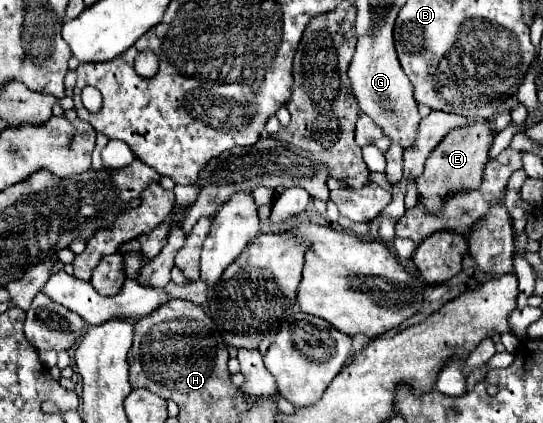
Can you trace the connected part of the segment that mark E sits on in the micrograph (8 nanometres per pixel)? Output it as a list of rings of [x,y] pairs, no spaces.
[[[478,121],[472,127],[454,129],[444,137],[444,141],[426,159],[424,173],[416,179],[418,201],[424,201],[424,209],[428,209],[428,213],[436,213],[436,209],[440,209],[440,201],[444,201],[448,193],[454,193],[456,189],[476,189],[480,185],[492,139],[494,127],[488,121]]]

